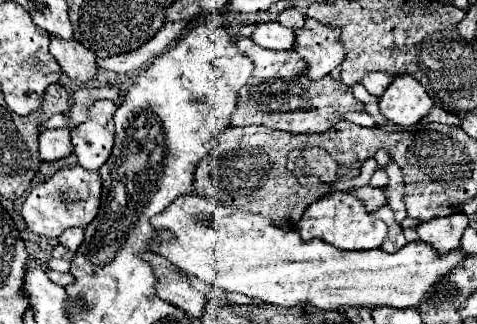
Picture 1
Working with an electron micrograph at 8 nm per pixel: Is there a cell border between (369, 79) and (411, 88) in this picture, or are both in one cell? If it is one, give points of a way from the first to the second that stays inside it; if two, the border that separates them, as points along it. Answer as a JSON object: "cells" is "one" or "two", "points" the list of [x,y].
{"cells":"two","points":[[378,97],[380,97],[384,93],[384,90],[386,90],[386,88],[390,85],[390,82],[394,79],[394,75]]}

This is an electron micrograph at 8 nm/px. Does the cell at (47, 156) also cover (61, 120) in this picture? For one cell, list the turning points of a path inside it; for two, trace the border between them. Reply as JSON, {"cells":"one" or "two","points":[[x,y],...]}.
{"cells":"two","points":[[39,134],[44,132],[44,130],[66,128]]}

